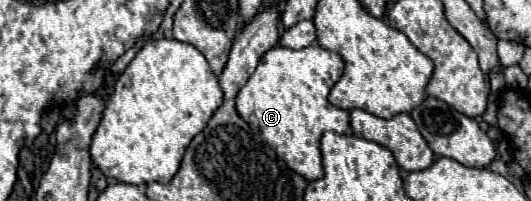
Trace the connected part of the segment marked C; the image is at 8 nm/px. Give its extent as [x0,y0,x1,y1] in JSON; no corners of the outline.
[236,43,350,181]

